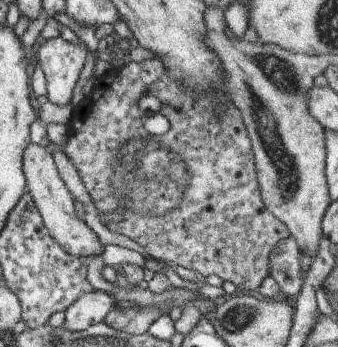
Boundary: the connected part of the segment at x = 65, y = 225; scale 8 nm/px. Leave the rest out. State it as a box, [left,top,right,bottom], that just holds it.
[22,142,103,260]

